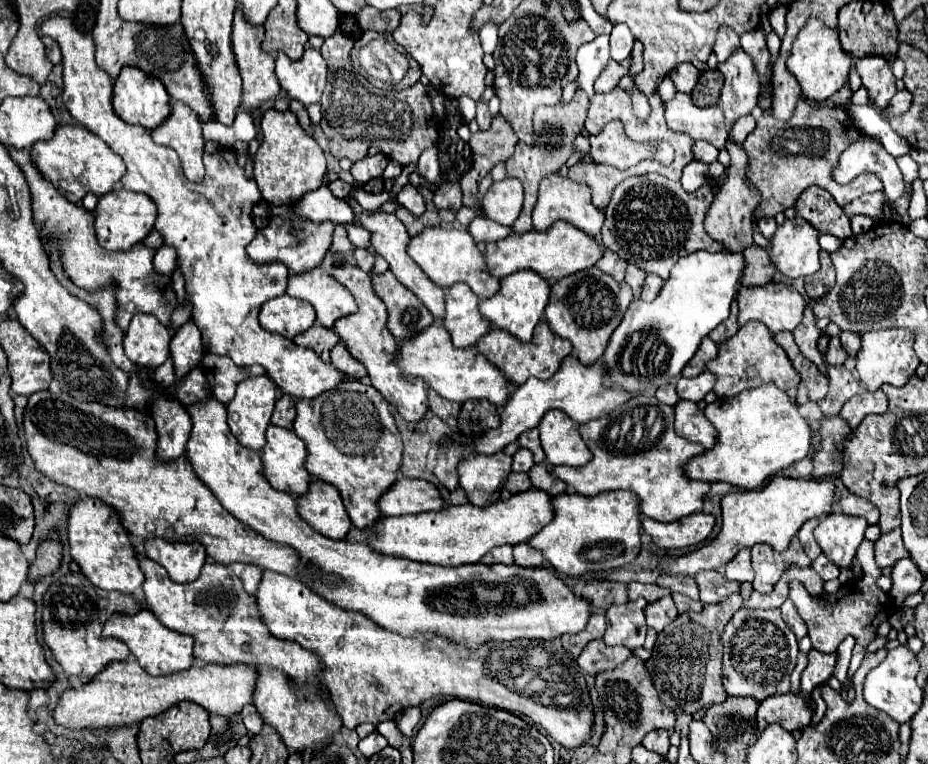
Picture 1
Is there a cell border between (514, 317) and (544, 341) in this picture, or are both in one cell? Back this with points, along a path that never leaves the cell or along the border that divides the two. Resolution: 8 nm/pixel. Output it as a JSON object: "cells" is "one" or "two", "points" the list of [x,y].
{"cells":"two","points":[[493,328],[508,331],[509,334],[514,335],[521,342],[530,342],[536,325],[544,318]]}

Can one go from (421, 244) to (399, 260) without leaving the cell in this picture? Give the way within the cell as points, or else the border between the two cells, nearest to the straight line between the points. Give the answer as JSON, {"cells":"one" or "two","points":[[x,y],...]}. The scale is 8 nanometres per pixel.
{"cells":"two","points":[[411,238],[407,248],[408,255],[436,285],[443,287],[446,291]]}

